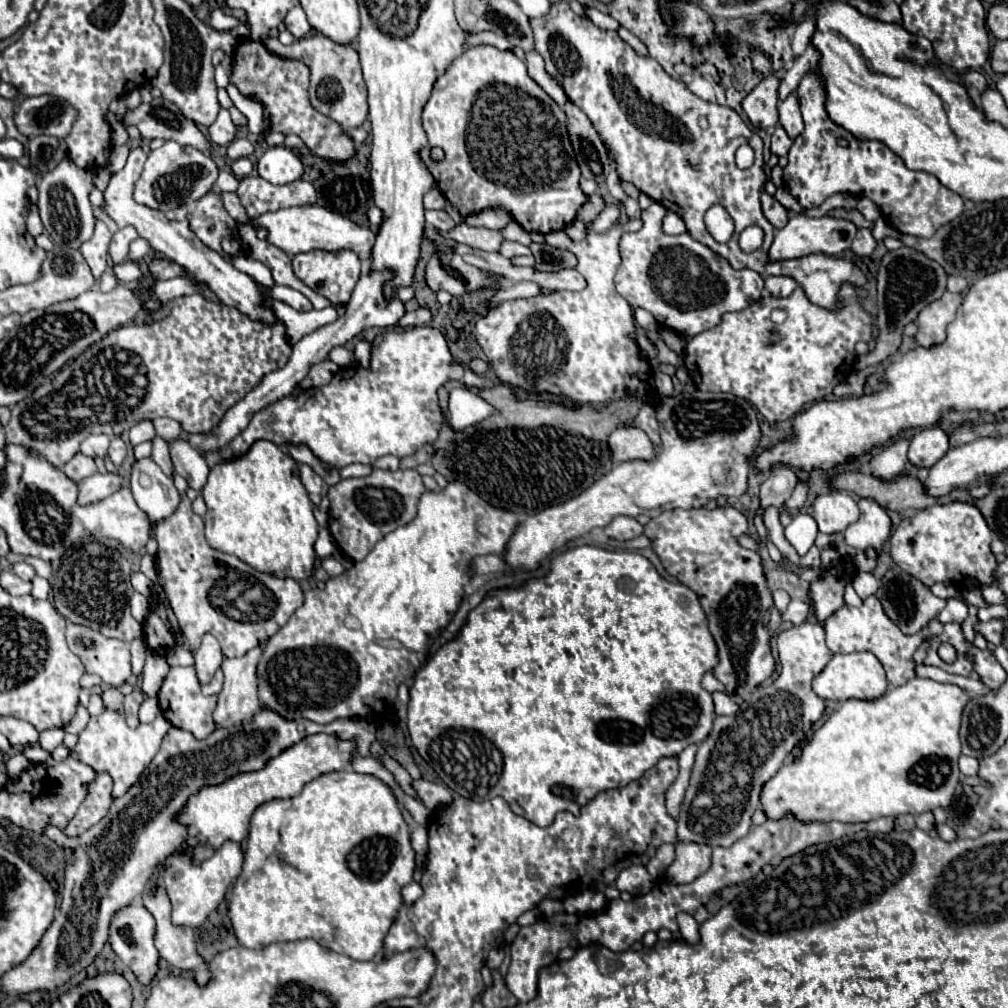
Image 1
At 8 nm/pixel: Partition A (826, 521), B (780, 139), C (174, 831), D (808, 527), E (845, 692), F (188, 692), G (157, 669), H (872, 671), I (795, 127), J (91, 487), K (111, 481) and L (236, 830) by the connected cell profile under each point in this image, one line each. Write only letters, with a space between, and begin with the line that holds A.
A
B
C
D
E H
F
G
I
J K
L

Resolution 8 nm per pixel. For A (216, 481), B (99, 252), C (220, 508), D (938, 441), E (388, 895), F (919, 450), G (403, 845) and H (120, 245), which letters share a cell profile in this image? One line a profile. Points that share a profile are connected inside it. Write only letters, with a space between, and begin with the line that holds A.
A C
B
D F
E G
H

